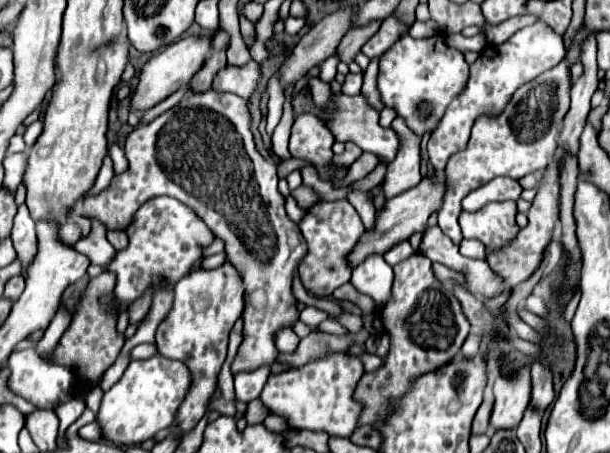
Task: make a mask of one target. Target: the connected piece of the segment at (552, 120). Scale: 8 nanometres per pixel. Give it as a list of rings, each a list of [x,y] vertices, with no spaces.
[[[580,27],[574,37],[574,45],[566,61],[556,65],[554,69],[542,73],[528,85],[522,85],[502,115],[498,117],[480,117],[472,127],[472,137],[464,151],[458,151],[450,157],[446,165],[448,175],[448,191],[444,197],[444,205],[438,211],[438,227],[444,235],[448,235],[454,243],[462,241],[458,215],[460,215],[460,201],[466,197],[468,191],[482,187],[484,183],[492,181],[494,177],[512,177],[520,179],[526,173],[546,169],[548,157],[556,153],[556,137],[558,137],[558,123],[562,123],[564,115],[570,109],[570,81],[568,71],[574,61],[578,61],[578,45],[590,31]]]

